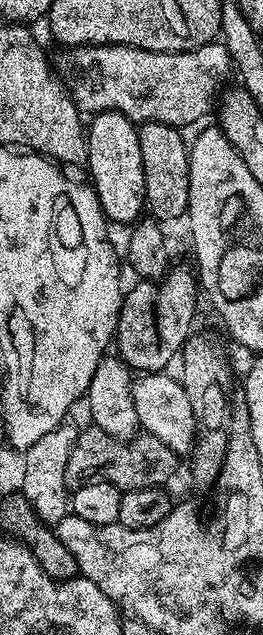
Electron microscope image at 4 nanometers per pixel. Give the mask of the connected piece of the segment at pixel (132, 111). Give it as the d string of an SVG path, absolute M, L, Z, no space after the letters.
M220 42L189 52L151 52L121 44L85 44L71 52L72 64L84 79L70 92L81 113L121 112L133 122L153 120L181 130L187 129L187 124L199 125L211 108L213 111L220 84L227 85L228 75L234 72L230 54Z

